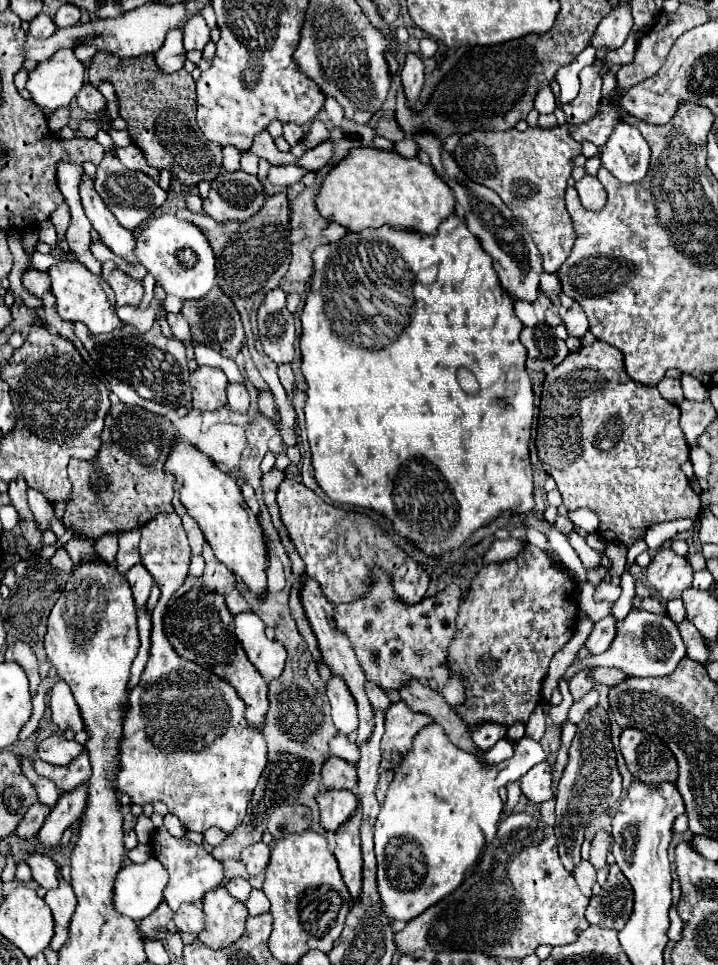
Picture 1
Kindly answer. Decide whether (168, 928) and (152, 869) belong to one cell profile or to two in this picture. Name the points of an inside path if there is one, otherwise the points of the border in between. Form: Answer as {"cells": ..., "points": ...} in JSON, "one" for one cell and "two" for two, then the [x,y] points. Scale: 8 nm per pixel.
{"cells":"two","points":[[138,925],[139,922],[142,922],[149,914],[152,914],[157,909],[157,906],[164,901]]}

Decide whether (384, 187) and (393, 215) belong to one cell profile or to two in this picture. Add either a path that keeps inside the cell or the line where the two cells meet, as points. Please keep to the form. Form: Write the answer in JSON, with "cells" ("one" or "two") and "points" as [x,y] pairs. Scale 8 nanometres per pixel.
{"cells":"one","points":[[383,202]]}

